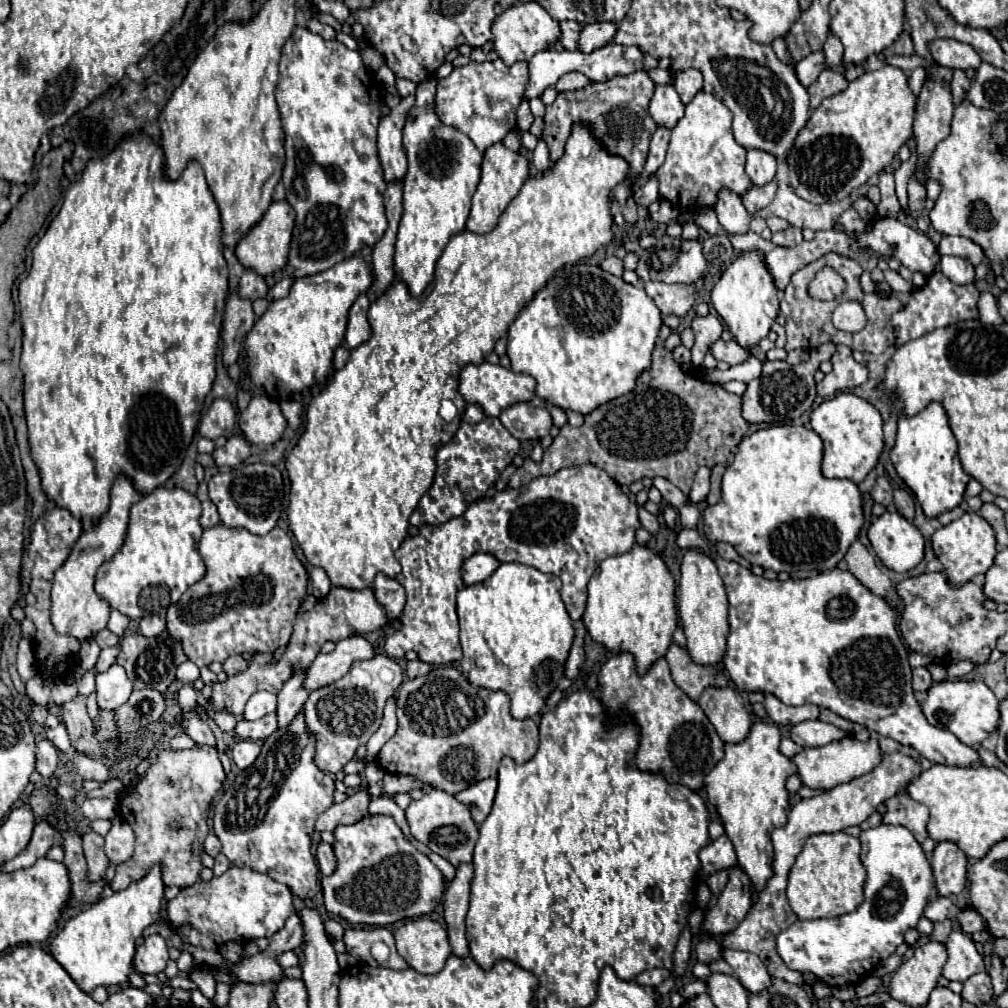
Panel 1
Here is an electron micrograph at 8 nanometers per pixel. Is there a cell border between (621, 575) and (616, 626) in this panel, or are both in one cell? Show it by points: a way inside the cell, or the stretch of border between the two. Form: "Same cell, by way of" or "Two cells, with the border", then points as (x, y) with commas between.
Same cell, by way of (619, 596), (617, 619)

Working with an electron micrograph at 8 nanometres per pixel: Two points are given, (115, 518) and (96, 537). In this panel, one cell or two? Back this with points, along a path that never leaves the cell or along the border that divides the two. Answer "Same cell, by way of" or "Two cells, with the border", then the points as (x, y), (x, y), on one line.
Same cell, by way of (109, 527)

